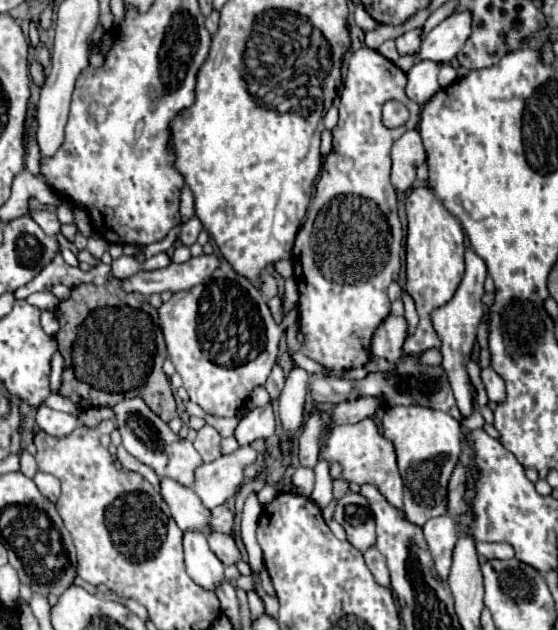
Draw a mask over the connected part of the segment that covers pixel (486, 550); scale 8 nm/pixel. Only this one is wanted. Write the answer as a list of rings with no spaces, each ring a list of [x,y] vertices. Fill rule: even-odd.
[[[479,542],[477,552],[481,556],[485,556],[487,560],[491,560],[491,558],[505,560],[505,558],[513,556],[513,546],[507,544],[507,542]]]

